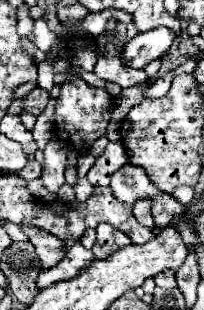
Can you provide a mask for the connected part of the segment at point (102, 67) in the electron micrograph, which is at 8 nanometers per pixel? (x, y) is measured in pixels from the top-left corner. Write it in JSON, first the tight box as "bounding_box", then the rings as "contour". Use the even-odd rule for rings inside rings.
{"bounding_box":[94,24,148,88],"contour":[[[118,24],[116,26],[116,40],[114,42],[108,42],[106,44],[106,54],[98,54],[98,62],[96,62],[96,68],[94,68],[94,74],[106,82],[114,82],[122,88],[130,88],[130,86],[136,86],[136,84],[144,84],[148,80],[146,72],[144,70],[132,70],[128,66],[122,64],[122,60],[118,58],[118,54],[122,50],[118,50],[114,44],[124,40],[126,36],[126,26],[124,24]]]}

